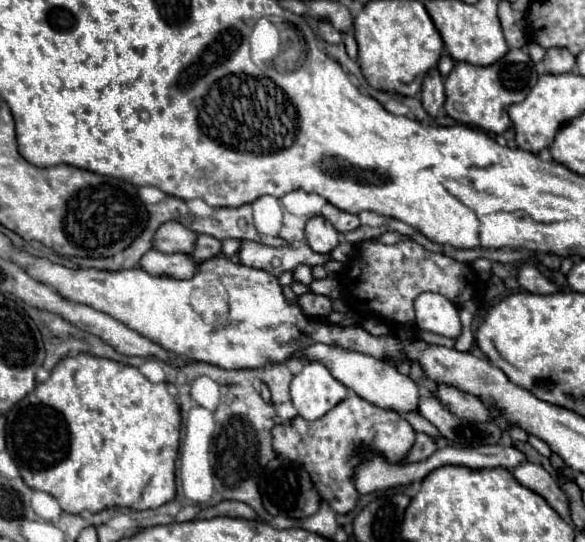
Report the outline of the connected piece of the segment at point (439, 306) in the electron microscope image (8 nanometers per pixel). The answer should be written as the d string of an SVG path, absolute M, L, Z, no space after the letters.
M425 292L415 300L415 314L417 314L417 328L441 334L445 338L459 338L461 334L461 320L457 306L449 302L441 294Z

